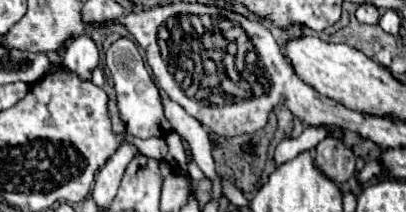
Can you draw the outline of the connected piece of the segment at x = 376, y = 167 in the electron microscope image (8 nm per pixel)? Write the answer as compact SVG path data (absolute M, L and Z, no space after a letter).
M376 159L376 161L366 163L366 167L360 171L358 179L360 179L360 181L368 181L368 179L372 179L372 177L378 175L378 173L382 173L382 163Z

